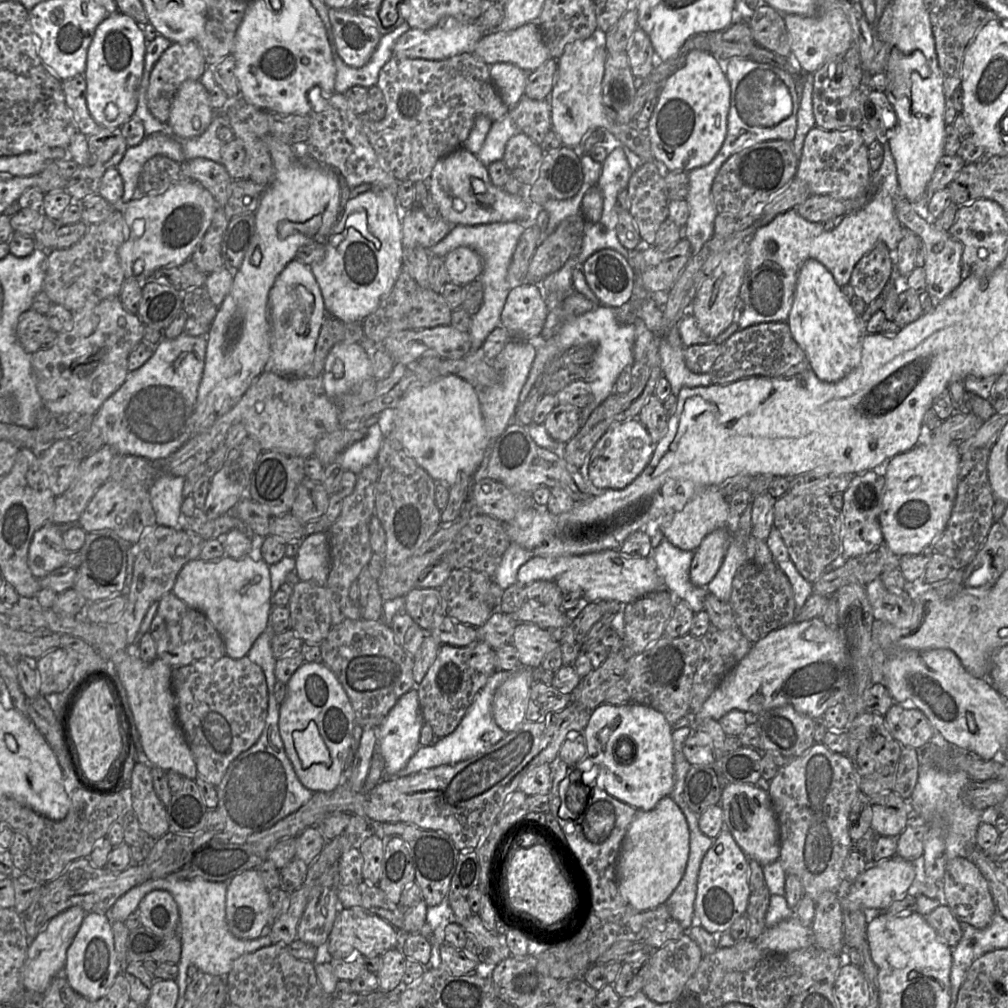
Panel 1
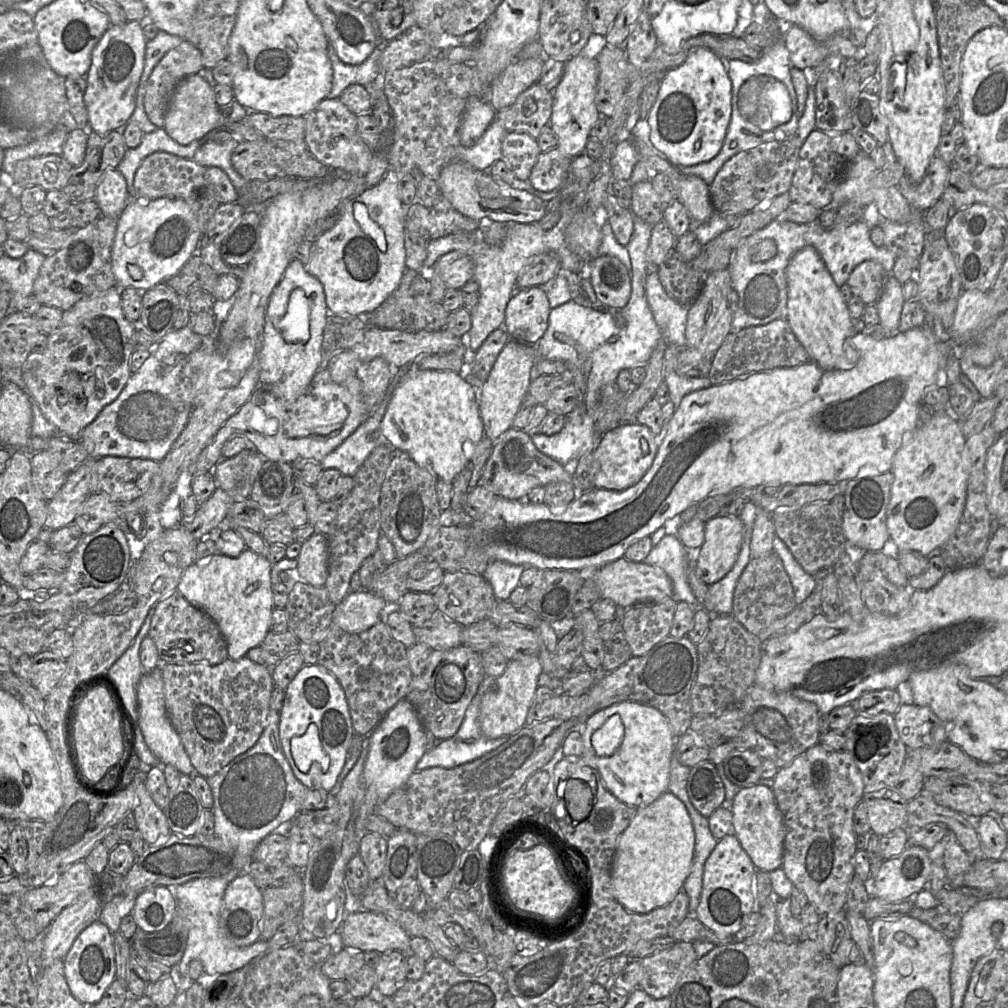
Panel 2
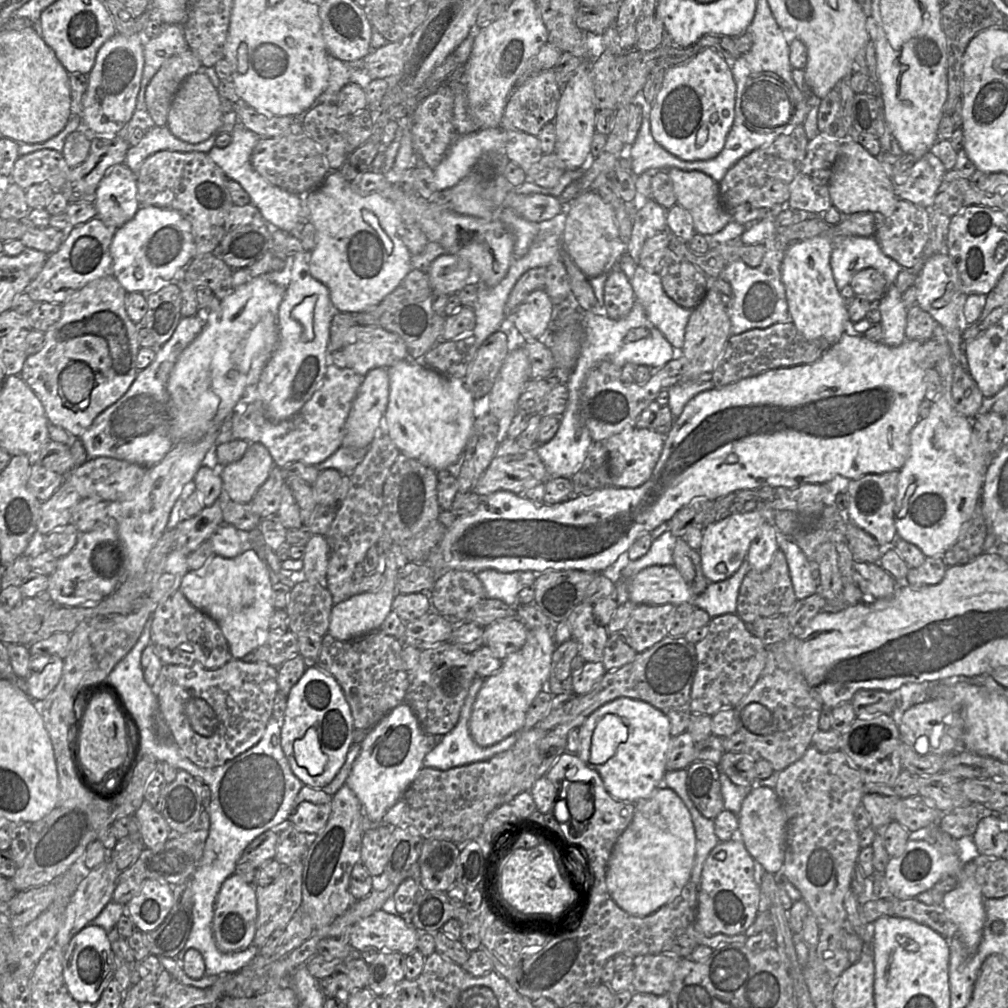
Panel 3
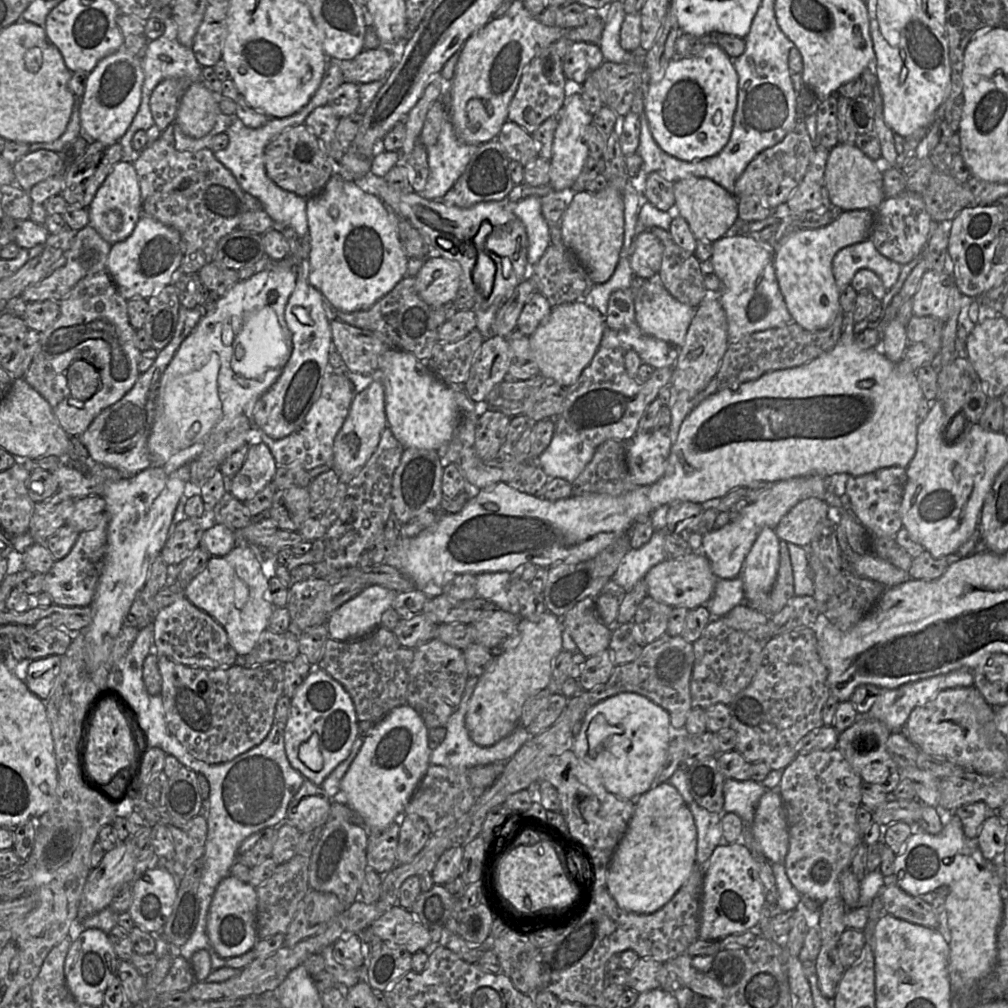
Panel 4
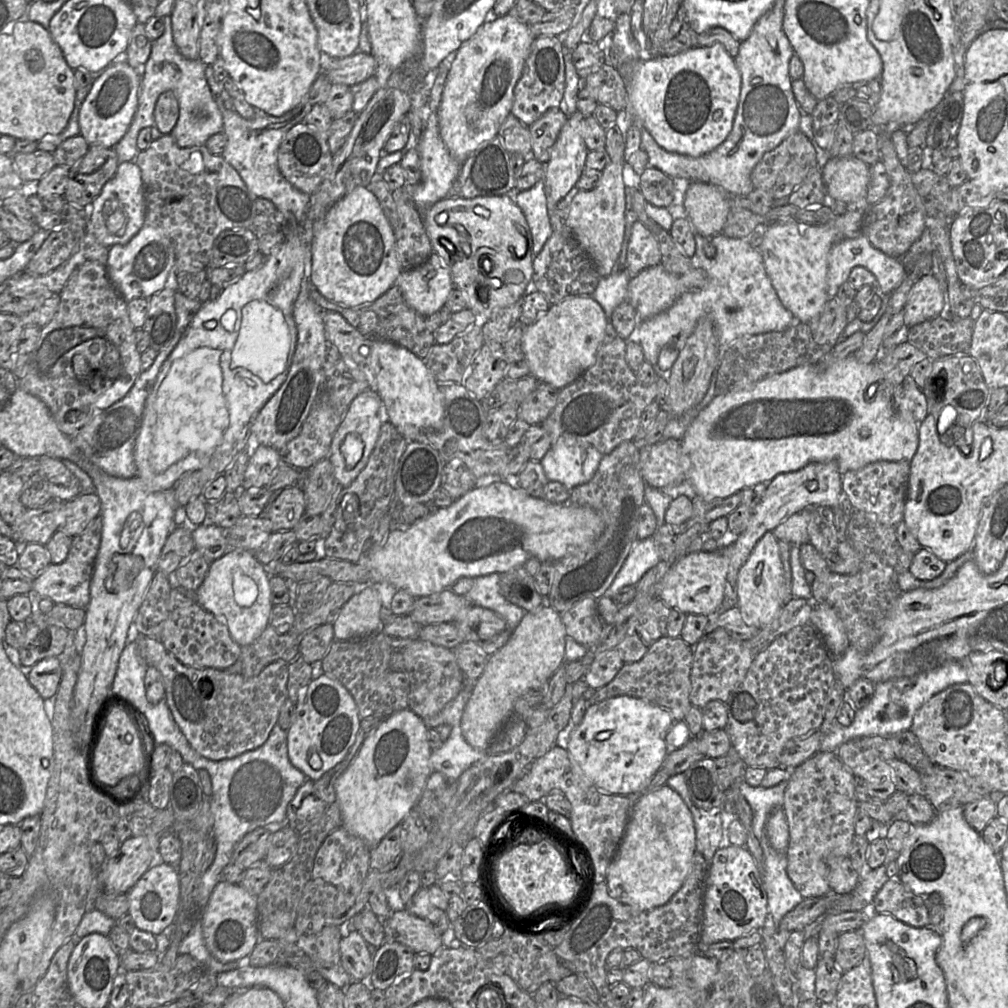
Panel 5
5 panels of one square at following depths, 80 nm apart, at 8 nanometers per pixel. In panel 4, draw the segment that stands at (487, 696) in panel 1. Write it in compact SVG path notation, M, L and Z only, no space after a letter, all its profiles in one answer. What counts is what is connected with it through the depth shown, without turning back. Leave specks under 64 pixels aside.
M470 677L468 679L458 709L446 724L446 738L441 742L439 747L431 753L431 765L443 766L448 769L467 769L479 765L489 765L495 762L507 762L530 738L527 730L524 727L519 726L513 733L491 747L480 747L471 740L466 728L465 718L469 701L478 683L478 679L479 677Z

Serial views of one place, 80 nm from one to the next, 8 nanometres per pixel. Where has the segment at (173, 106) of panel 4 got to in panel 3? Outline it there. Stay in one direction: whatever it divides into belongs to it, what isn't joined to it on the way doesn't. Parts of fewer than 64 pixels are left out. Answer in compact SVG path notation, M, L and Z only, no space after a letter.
M188 48L169 57L150 80L145 91L147 110L155 126L166 126L172 99L181 83L191 74L198 72L202 63Z

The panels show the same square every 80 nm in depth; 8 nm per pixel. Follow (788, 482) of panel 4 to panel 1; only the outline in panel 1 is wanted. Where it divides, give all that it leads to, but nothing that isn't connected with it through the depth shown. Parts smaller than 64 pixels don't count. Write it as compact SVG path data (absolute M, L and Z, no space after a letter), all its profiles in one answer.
M719 528L708 534L698 549L690 566L690 580L697 587L706 587L717 574L732 540L732 533Z

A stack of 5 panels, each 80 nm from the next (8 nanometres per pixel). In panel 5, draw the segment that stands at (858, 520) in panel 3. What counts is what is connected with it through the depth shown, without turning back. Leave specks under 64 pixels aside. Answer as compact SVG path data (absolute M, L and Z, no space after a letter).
M877 461L842 476L842 490L848 496L852 506L868 513L874 513L877 519L896 528L903 521L905 501L908 496L910 462Z

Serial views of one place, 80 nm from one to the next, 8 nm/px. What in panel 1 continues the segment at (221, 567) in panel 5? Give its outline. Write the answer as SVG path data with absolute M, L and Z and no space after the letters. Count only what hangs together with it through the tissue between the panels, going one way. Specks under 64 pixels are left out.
M255 542L253 552L241 559L227 555L218 560L197 558L181 569L172 593L190 607L205 614L225 643L226 656L241 659L247 656L255 641L266 630L271 615L270 565L259 555Z

